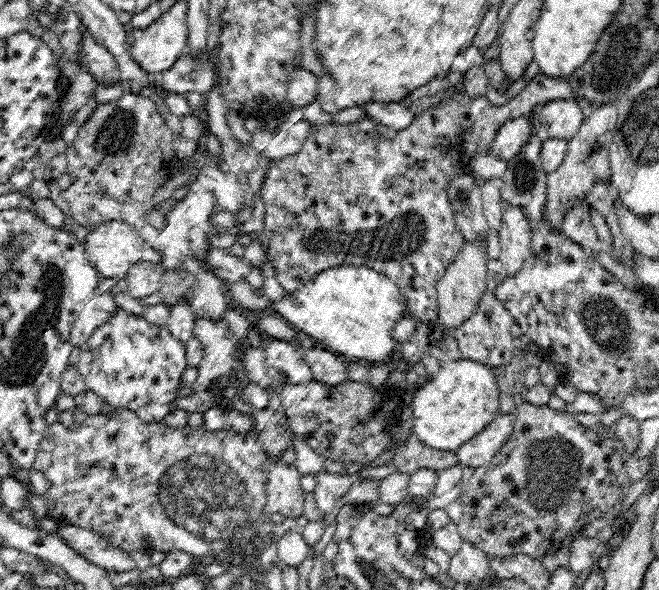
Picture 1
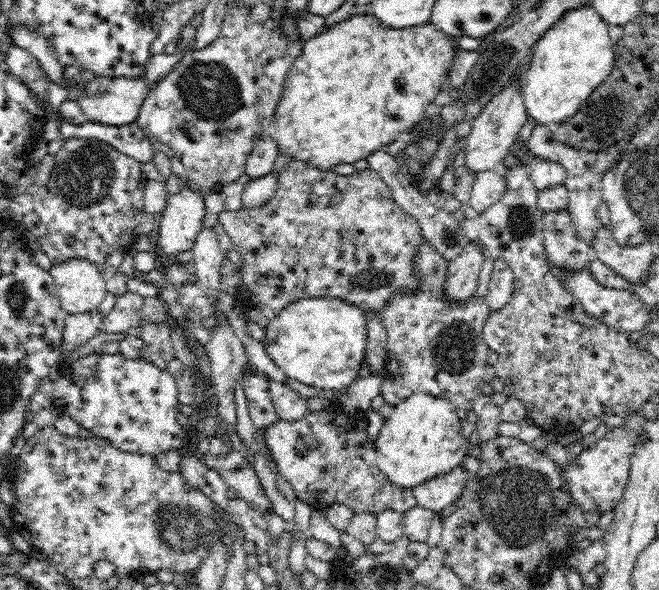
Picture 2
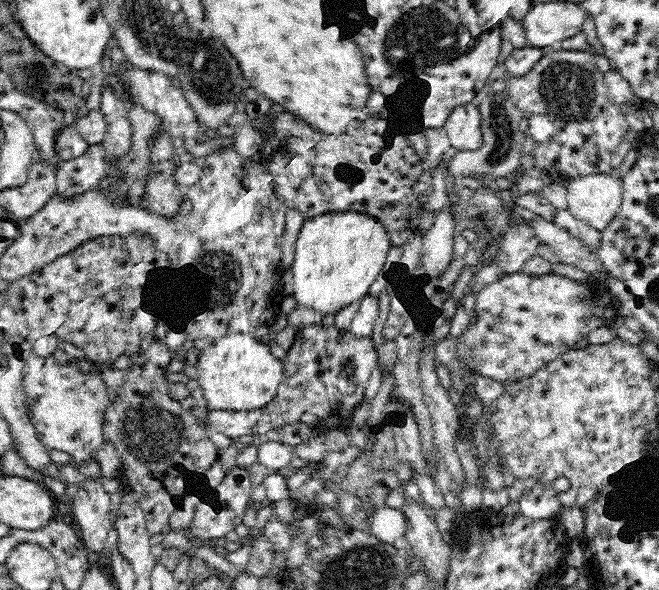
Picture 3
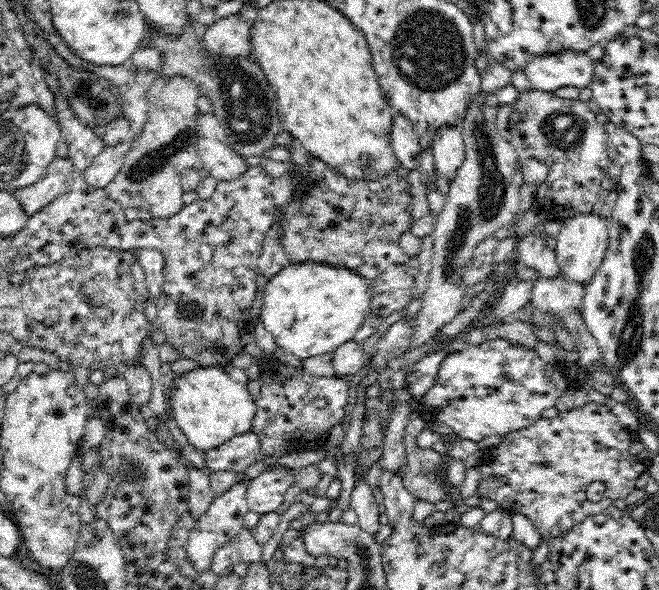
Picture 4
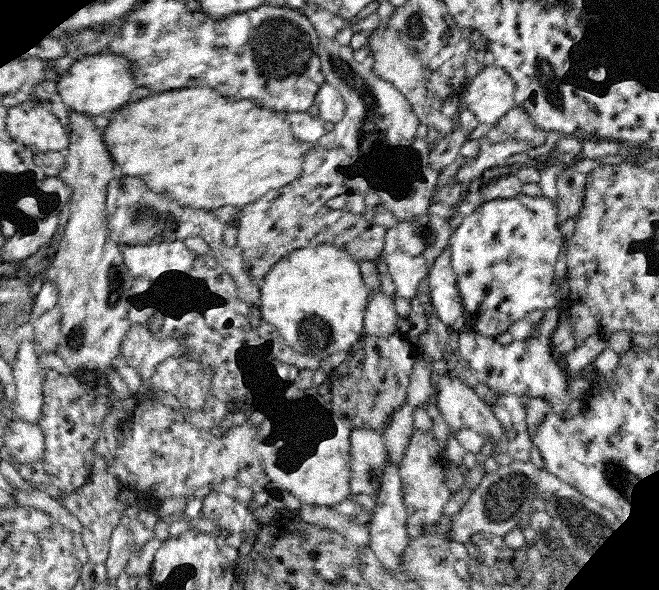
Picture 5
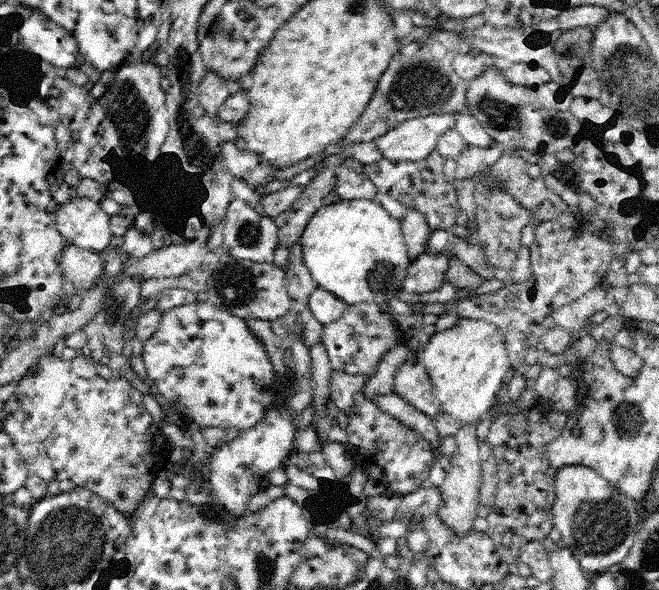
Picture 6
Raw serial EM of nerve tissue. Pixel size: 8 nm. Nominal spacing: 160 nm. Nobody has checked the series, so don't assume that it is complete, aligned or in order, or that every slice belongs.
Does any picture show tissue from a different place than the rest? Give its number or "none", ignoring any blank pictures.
none

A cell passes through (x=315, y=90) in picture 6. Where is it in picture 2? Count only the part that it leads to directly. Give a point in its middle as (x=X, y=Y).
(x=356, y=85)

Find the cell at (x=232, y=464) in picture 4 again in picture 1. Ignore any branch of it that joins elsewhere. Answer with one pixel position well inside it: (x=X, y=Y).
(x=478, y=449)

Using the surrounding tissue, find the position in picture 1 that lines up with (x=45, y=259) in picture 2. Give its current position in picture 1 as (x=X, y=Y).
(x=77, y=219)

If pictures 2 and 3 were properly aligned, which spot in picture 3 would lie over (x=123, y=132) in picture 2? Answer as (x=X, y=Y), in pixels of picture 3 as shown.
(x=530, y=54)

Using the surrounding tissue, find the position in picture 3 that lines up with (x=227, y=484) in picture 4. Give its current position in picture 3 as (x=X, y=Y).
(x=241, y=448)

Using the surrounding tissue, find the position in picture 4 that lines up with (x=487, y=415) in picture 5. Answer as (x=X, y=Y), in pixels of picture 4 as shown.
(x=365, y=478)

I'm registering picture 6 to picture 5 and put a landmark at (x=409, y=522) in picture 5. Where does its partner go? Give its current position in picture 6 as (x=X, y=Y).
(x=438, y=467)

